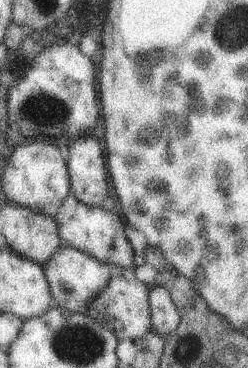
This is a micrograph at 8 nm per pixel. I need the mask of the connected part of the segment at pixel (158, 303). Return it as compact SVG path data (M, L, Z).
M160 282L158 286L150 287L148 296L150 328L163 338L167 338L180 321L180 314L170 297L169 287L170 285Z

